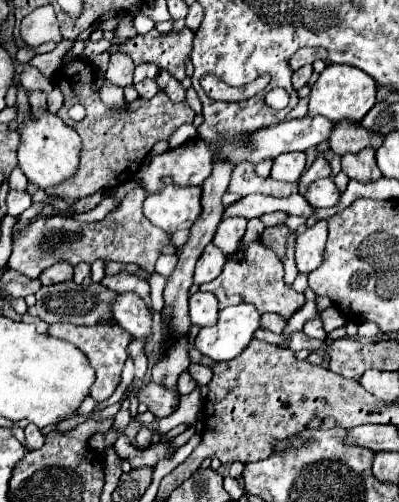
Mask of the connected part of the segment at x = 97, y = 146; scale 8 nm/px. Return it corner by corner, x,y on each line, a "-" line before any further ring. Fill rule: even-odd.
69,52
65,54
63,68
55,76
55,84
65,94
65,102
57,114
69,126
73,126
77,130
77,134
83,138
83,150
81,150
81,160
79,160
79,168
77,168
75,176
69,182
47,188
45,192
49,196
77,200
77,198
85,198
89,194
95,194
99,190
113,190
113,188
121,186
123,182
131,180
137,174
145,156
151,152
151,148
157,140
169,140
169,136
181,124
189,124
195,118
195,112
185,102
171,102
167,98
167,94
161,90
151,100
139,98
133,104
127,104
125,110
115,112
101,102
97,92
91,90
93,78
95,78
95,70
89,62
79,60
79,58
71,58
-
77,102
83,104
87,110
87,116
81,122
73,122
67,116
67,110

